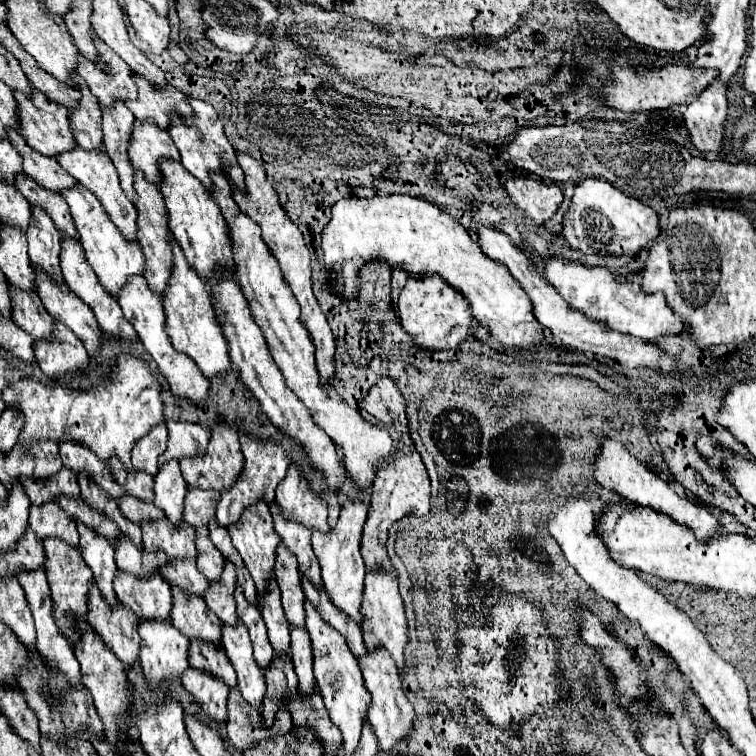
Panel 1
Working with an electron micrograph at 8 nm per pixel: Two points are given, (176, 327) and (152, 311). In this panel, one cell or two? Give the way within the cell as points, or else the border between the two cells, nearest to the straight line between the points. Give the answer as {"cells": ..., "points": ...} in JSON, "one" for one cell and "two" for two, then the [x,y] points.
{"cells":"two","points":[[162,296],[165,312],[165,331],[168,333],[171,345],[179,353],[184,353],[187,357],[190,357],[204,375]]}

